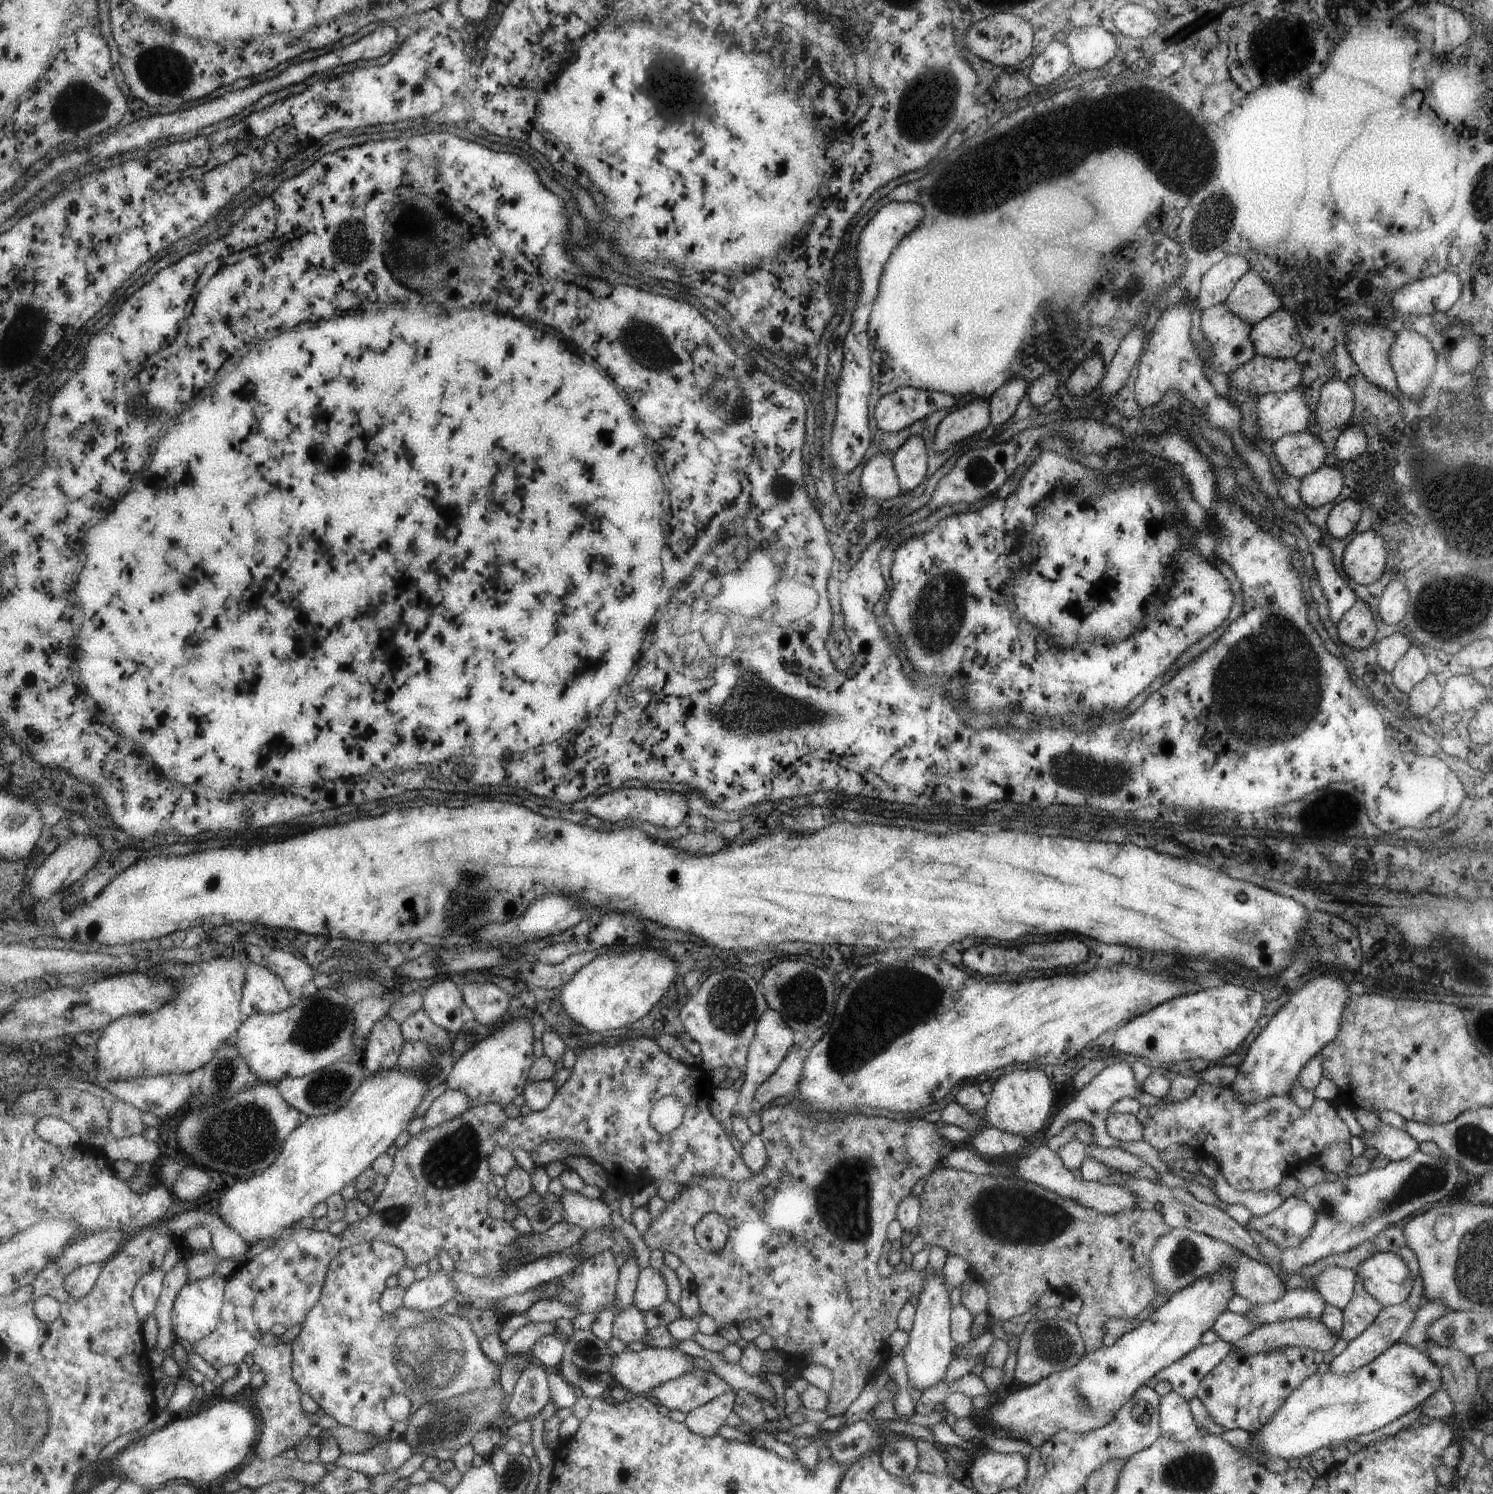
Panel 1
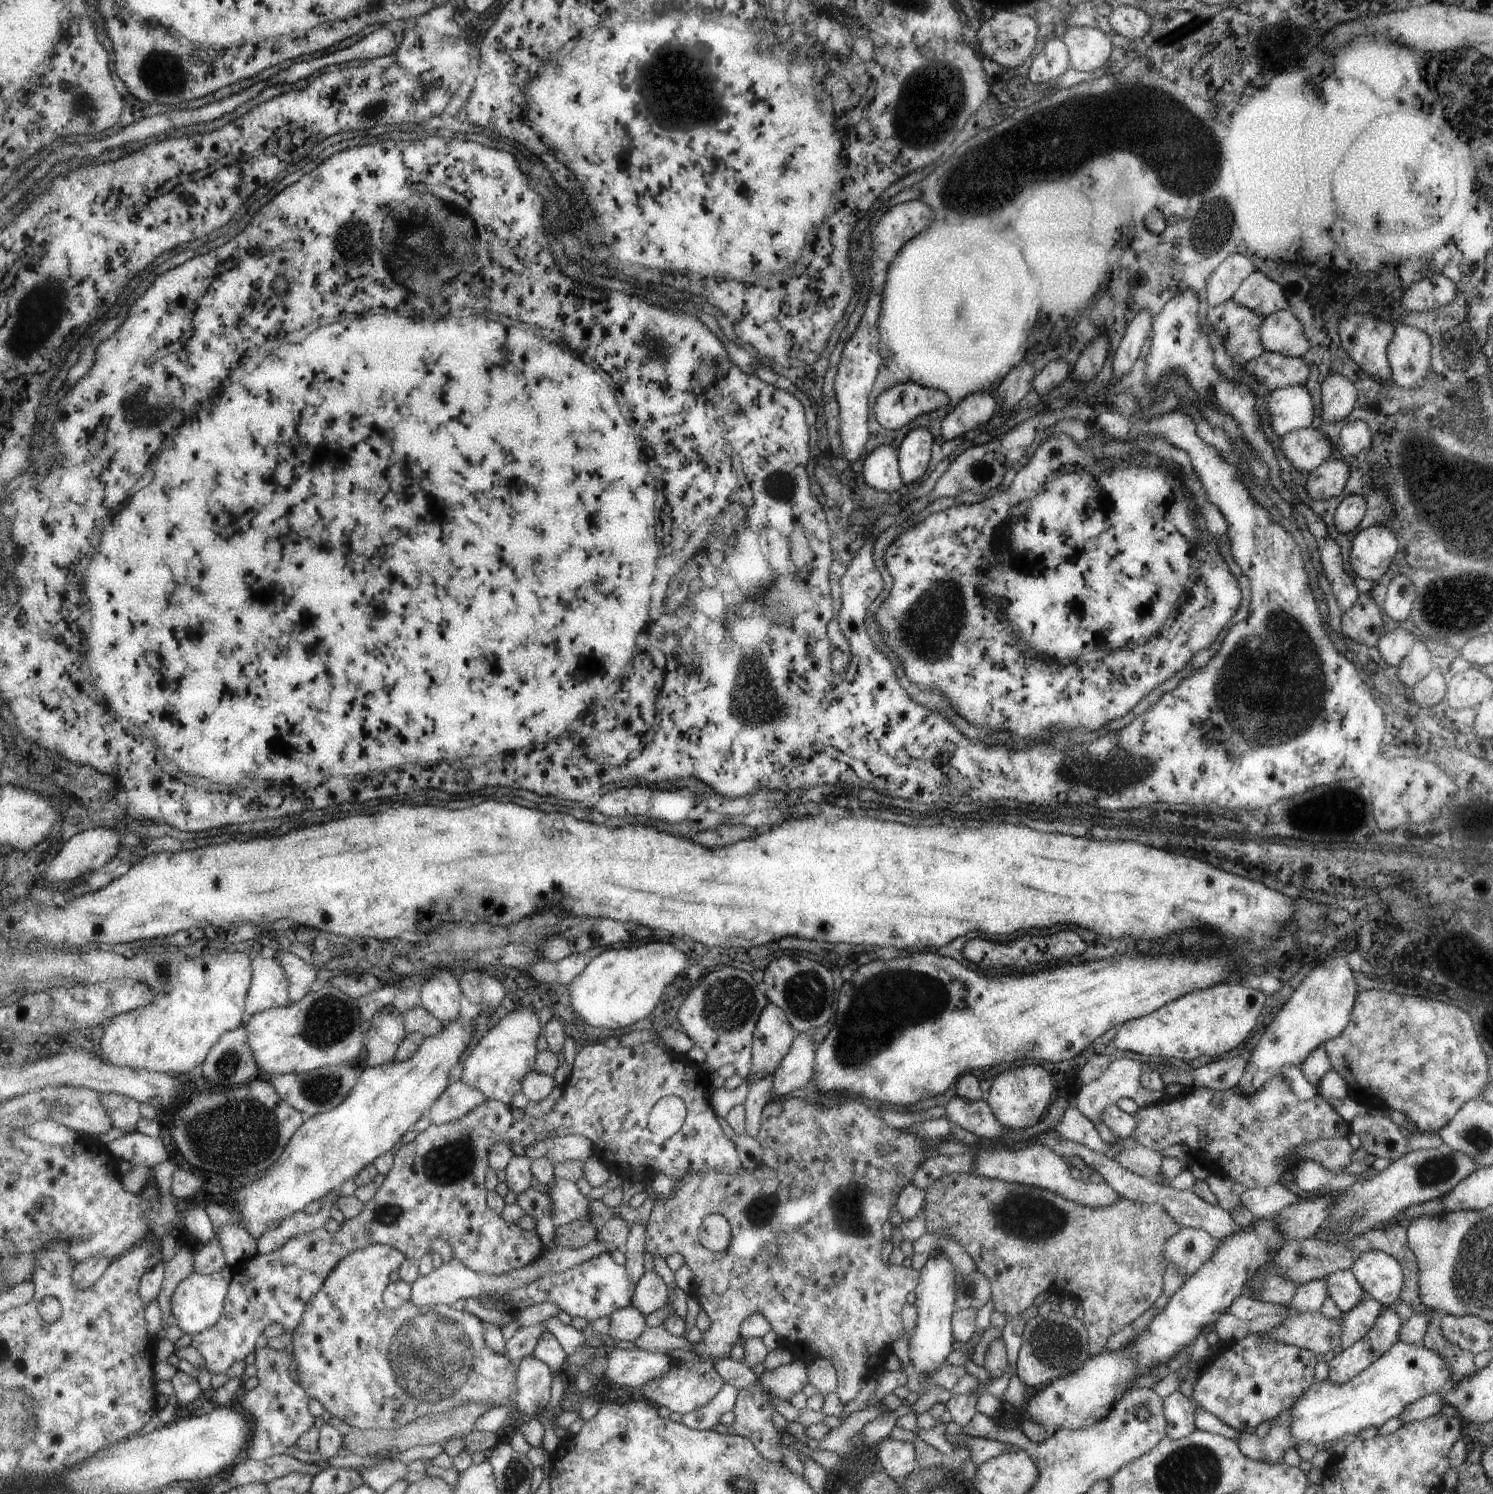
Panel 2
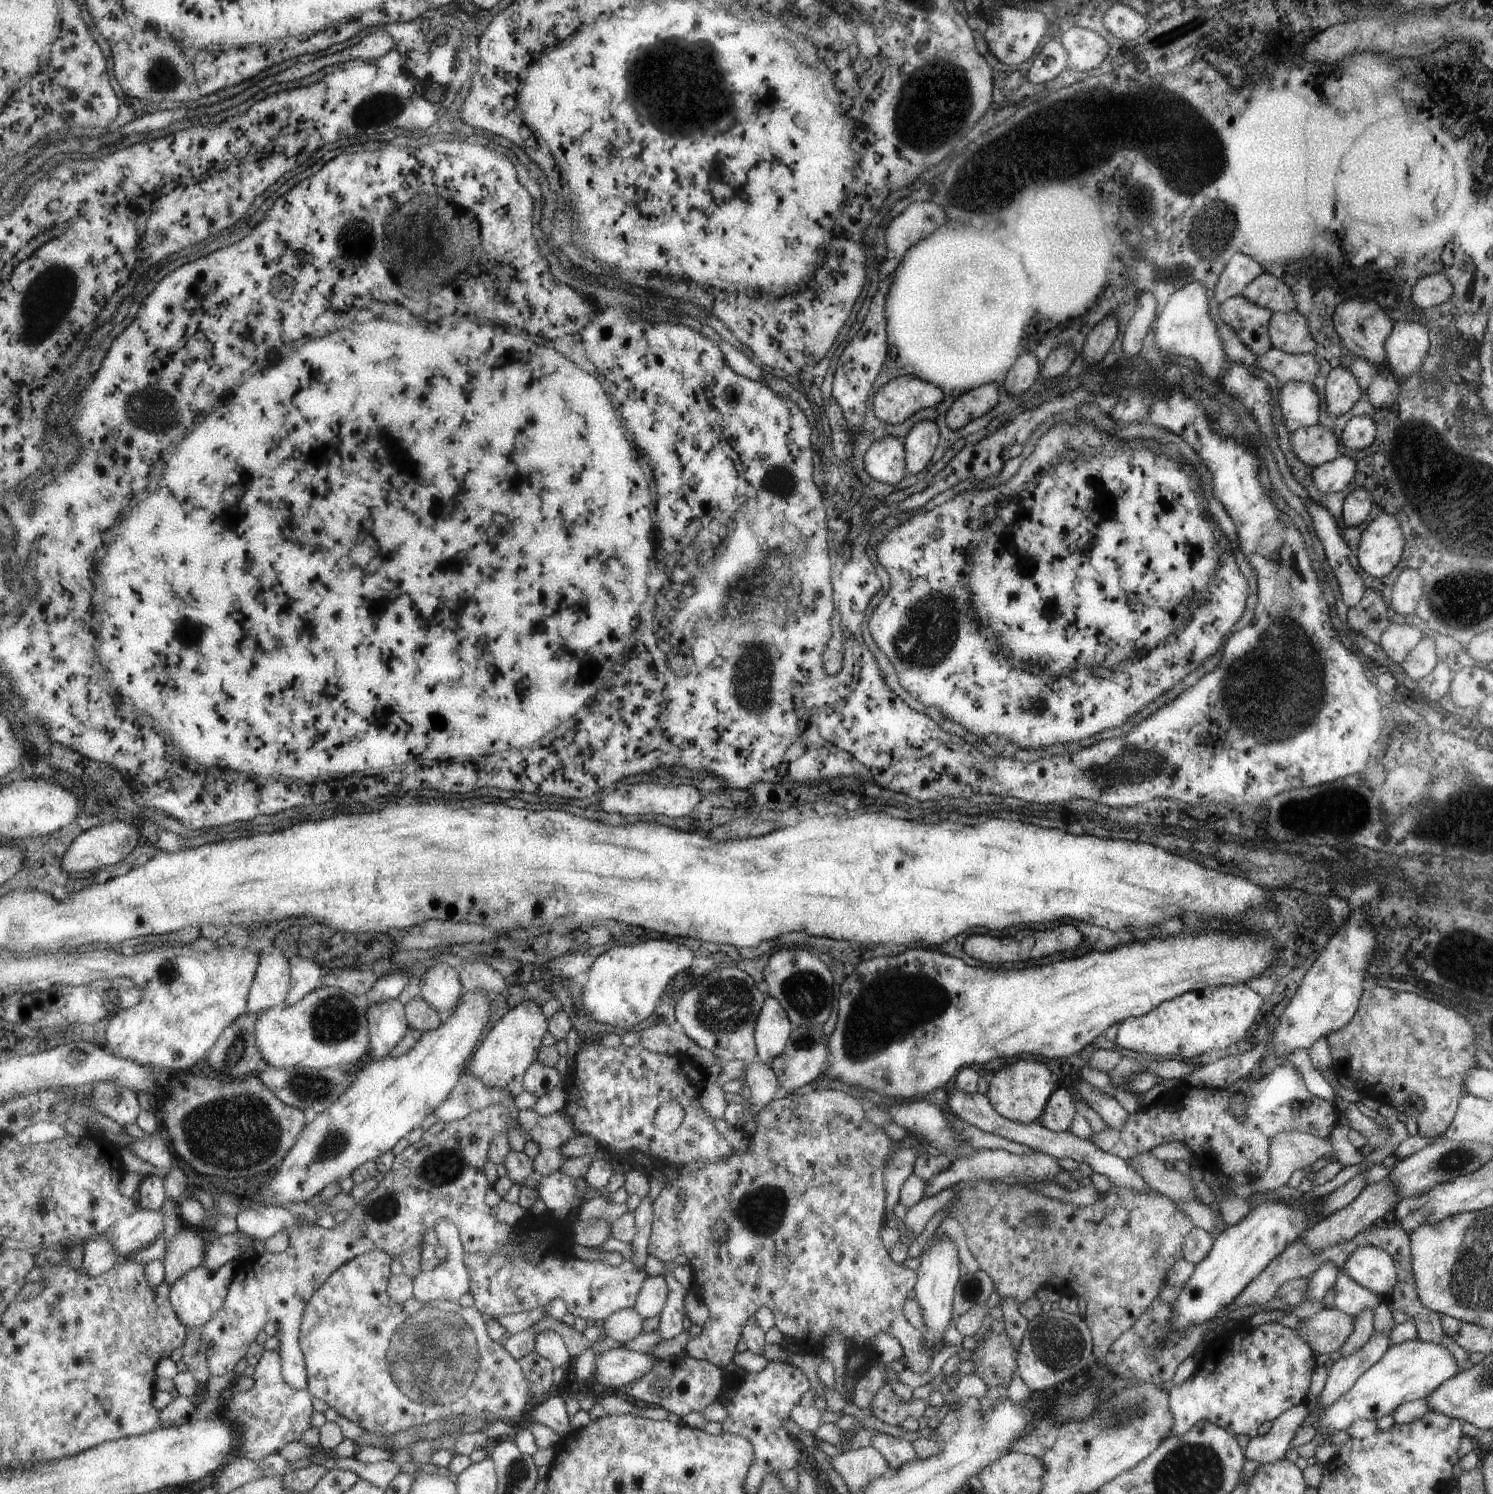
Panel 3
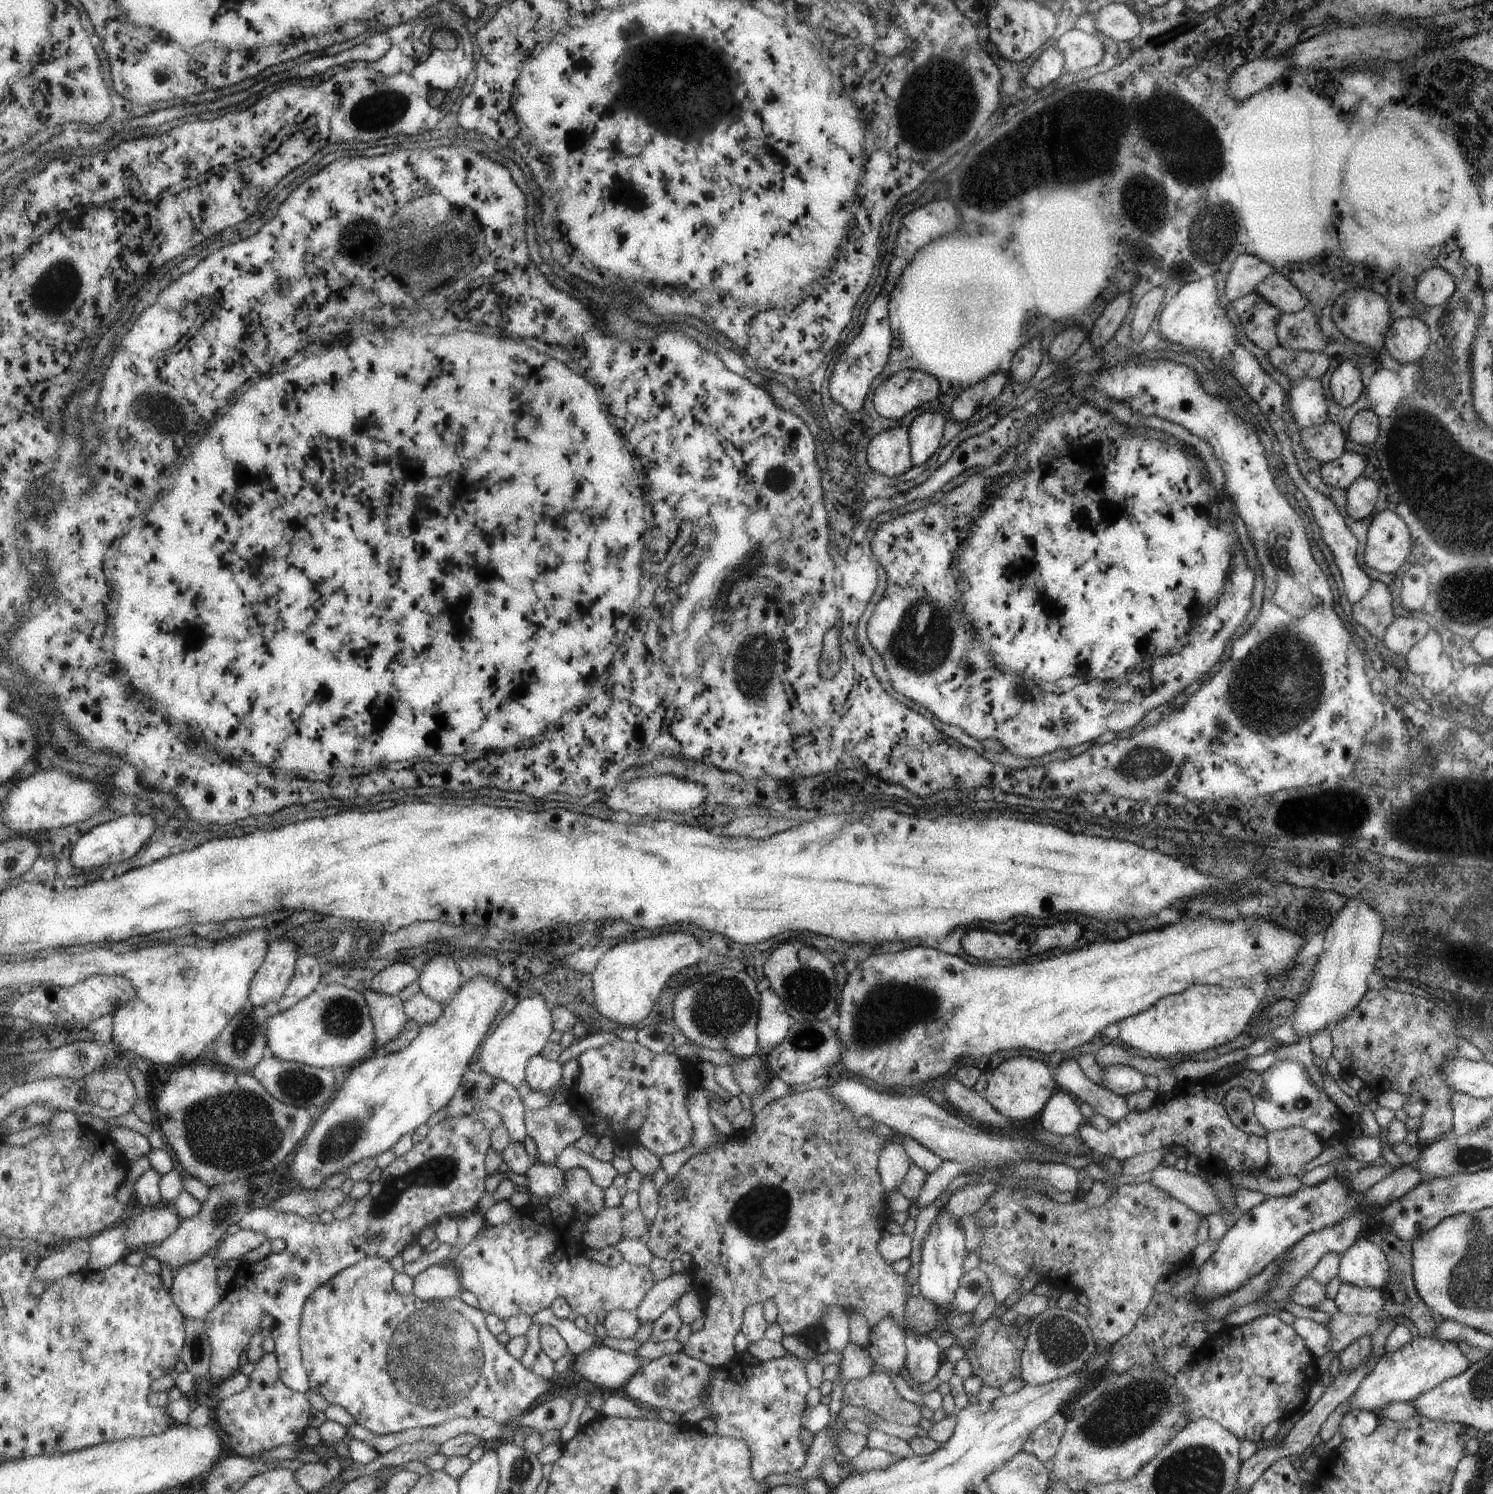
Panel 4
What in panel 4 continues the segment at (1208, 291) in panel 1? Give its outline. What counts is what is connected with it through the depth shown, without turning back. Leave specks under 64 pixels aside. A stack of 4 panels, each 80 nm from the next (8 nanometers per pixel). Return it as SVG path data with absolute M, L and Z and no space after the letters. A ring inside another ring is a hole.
M1239 255L1231 264L1230 275L1225 280L1224 295L1229 301L1253 293L1255 286L1276 270L1259 257Z

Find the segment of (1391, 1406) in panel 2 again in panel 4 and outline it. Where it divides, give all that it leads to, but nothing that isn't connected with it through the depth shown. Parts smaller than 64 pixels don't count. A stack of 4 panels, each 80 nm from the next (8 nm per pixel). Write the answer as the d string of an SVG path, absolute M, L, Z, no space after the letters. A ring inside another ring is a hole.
M1418 1336L1395 1352L1384 1353L1377 1360L1373 1370L1361 1379L1358 1387L1349 1396L1351 1402L1348 1410L1357 1408L1379 1414L1385 1404L1394 1401L1409 1402L1419 1394L1437 1387L1444 1380L1461 1374L1469 1366L1471 1364L1457 1349L1455 1343Z

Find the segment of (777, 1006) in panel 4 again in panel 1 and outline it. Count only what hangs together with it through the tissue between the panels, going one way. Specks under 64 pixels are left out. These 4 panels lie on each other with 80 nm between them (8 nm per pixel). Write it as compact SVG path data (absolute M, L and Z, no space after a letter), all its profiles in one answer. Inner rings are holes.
M770 1008L763 1012L762 1017L758 1020L758 1023L755 1024L754 1039L752 1039L750 1043L746 1060L746 1070L743 1074L744 1082L739 1091L738 1102L733 1108L732 1116L742 1115L746 1118L753 1110L755 1105L755 1090L762 1083L765 1083L765 1080L768 1080L768 1077L772 1076L774 1071L780 1066L787 1052L793 1046L793 1034L794 1032L784 1022L780 1013Z

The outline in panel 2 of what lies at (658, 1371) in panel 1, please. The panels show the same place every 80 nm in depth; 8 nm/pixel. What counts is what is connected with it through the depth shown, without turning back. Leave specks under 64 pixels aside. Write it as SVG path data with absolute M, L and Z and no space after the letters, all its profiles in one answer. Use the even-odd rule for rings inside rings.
M638 1347L631 1350L613 1348L607 1360L606 1382L612 1387L640 1389L647 1382L667 1374L677 1360L666 1353L651 1352Z

